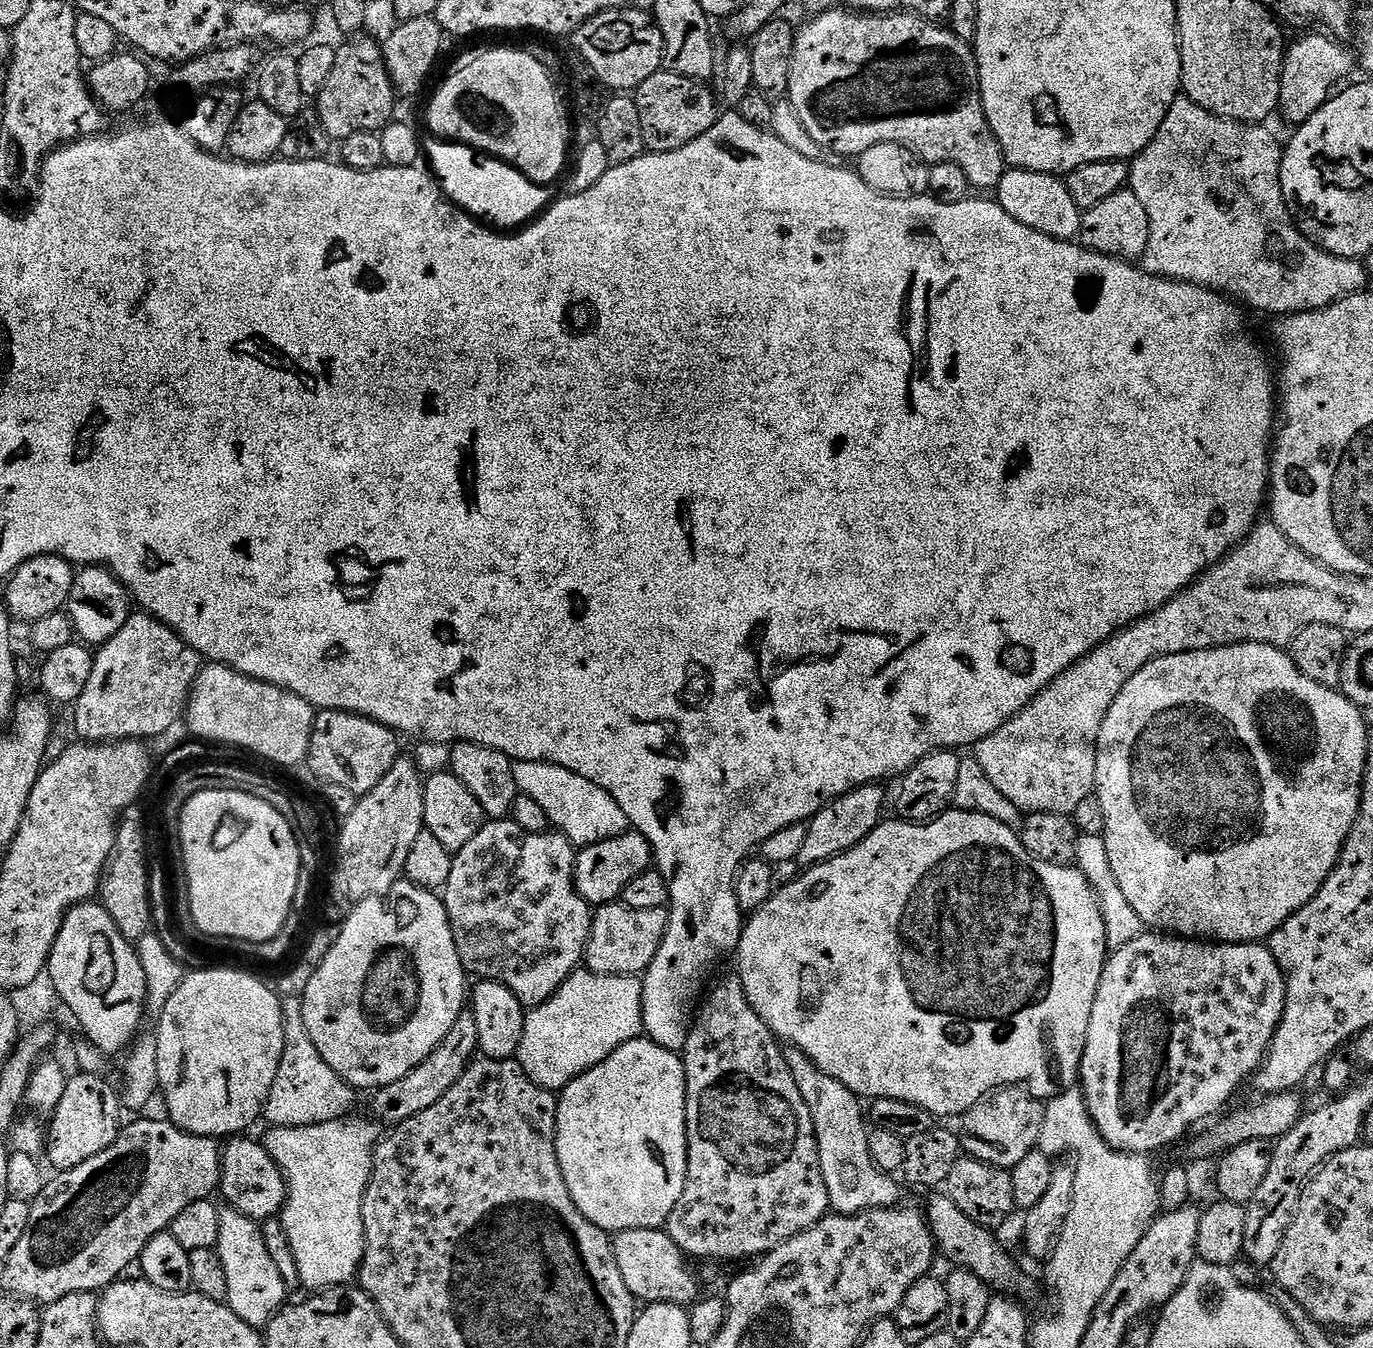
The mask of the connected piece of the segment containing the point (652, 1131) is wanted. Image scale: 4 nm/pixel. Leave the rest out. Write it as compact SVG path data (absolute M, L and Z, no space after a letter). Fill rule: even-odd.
M637 1038L615 1048L602 1064L596 1064L588 1071L571 1080L563 1089L558 1100L558 1115L556 1118L556 1150L560 1153L560 1165L568 1183L568 1189L576 1200L576 1205L582 1210L585 1218L591 1224L597 1224L609 1234L633 1232L635 1228L665 1227L668 1219L673 1219L674 1213L681 1207L688 1186L688 1162L690 1159L690 1143L688 1144L688 1084L690 1077L684 1061L675 1051L664 1048L651 1038Z

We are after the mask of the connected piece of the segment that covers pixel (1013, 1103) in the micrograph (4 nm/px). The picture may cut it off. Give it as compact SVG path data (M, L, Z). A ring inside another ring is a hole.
M1009 1086L1003 1090L997 1091L991 1098L985 1099L983 1102L976 1105L976 1107L970 1109L970 1111L964 1113L962 1117L962 1123L964 1123L964 1129L959 1129L958 1135L962 1141L962 1148L965 1153L973 1160L981 1160L987 1164L992 1164L996 1168L1013 1169L1018 1166L1018 1162L1022 1162L1022 1158L1026 1158L1030 1153L1037 1151L1040 1143L1040 1132L1044 1129L1044 1113L1046 1111L1045 1105L1039 1104L1030 1093L1024 1092L1028 1090L1021 1090L1016 1086Z

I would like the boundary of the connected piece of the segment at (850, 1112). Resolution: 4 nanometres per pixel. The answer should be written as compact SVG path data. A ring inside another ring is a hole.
M819 1070L813 1073L807 1087L814 1105L816 1135L820 1142L820 1167L830 1173L828 1192L832 1196L835 1211L841 1216L858 1216L877 1208L897 1207L901 1203L897 1177L883 1172L874 1162L870 1128L866 1123L865 1109L864 1112L860 1109L861 1101L833 1076Z

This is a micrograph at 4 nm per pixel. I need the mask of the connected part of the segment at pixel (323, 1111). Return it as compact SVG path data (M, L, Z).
M301 1038L296 1046L293 1045L292 1051L280 1064L277 1084L272 1088L262 1113L265 1121L270 1121L270 1124L275 1127L297 1128L298 1126L322 1124L326 1121L341 1120L347 1117L349 1115L348 1109L351 1108L357 1096L355 1089L345 1083L341 1076L329 1066L311 1040Z

